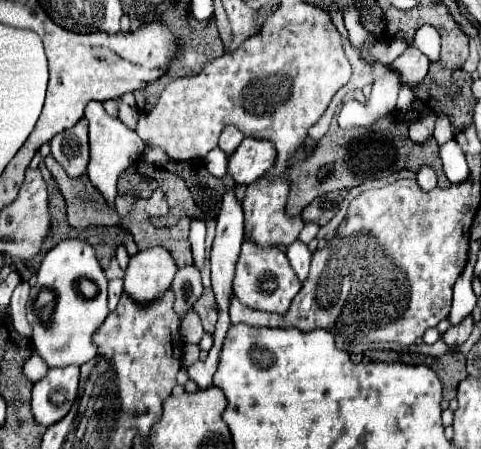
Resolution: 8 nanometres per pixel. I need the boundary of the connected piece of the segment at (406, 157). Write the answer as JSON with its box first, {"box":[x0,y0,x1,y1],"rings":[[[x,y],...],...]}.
{"box":[286,112,450,216],"rings":[[[394,112],[384,118],[378,118],[374,124],[376,126],[370,128],[344,128],[344,130],[336,130],[336,134],[332,132],[332,138],[328,140],[330,144],[324,138],[316,146],[318,152],[302,160],[298,166],[286,170],[286,178],[290,182],[290,194],[286,202],[288,216],[300,216],[306,204],[312,202],[316,196],[324,196],[326,192],[334,192],[342,188],[354,188],[368,180],[378,180],[388,174],[400,172],[404,168],[410,172],[418,172],[422,166],[428,166],[436,172],[440,188],[450,186],[442,170],[442,162],[438,154],[440,146],[436,144],[436,140],[430,138],[428,142],[418,144],[408,138],[408,126],[412,124],[410,118]]]}

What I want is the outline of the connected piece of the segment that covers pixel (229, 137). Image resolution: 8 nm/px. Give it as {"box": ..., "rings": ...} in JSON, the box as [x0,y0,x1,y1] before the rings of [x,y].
{"box":[220,126,244,156],"rings":[[[228,126],[224,130],[224,134],[220,136],[220,150],[224,150],[230,156],[230,154],[234,154],[234,150],[240,146],[242,140],[244,140],[244,134],[238,128]]]}

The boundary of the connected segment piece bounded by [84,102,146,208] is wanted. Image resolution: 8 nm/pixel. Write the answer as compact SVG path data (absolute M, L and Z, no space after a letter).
M90 102L86 106L84 116L88 120L88 130L90 130L88 132L90 134L90 164L88 164L90 182L102 192L102 196L106 198L106 204L110 208L116 208L116 196L118 196L116 180L132 162L136 162L142 156L146 144L122 120L108 116L100 102Z

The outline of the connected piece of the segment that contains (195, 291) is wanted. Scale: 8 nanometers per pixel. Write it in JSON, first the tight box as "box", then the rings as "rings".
{"box":[172,264,202,318],"rings":[[[192,264],[192,266],[182,266],[172,282],[172,288],[176,292],[176,310],[178,316],[182,318],[186,314],[186,310],[200,298],[202,294],[202,278],[200,278],[200,270]]]}

